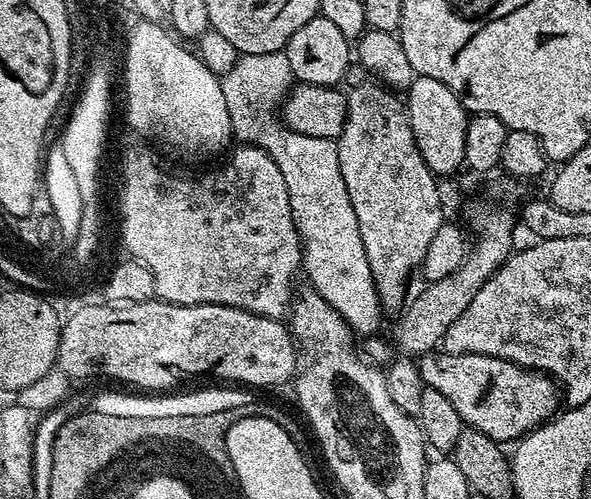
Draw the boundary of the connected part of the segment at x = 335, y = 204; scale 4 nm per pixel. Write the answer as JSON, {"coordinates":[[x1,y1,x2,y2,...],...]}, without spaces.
{"coordinates":[[282,50,271,54,242,55,235,66,220,77,220,82,223,99,227,102,227,114,231,114,234,137,242,145,256,146,271,154,271,158,275,158,275,166,279,166,283,174,283,182,287,182,291,214,303,245,303,268,306,273,309,271,308,283,349,323,354,333,376,333,373,331,381,324,383,307,377,296,375,282,372,281,371,267,359,234,359,222,356,221,355,210,352,209,351,198,348,197,347,186,344,185,343,175,339,170,337,145,331,140,293,132,279,115,285,97,295,84,287,54]]}

